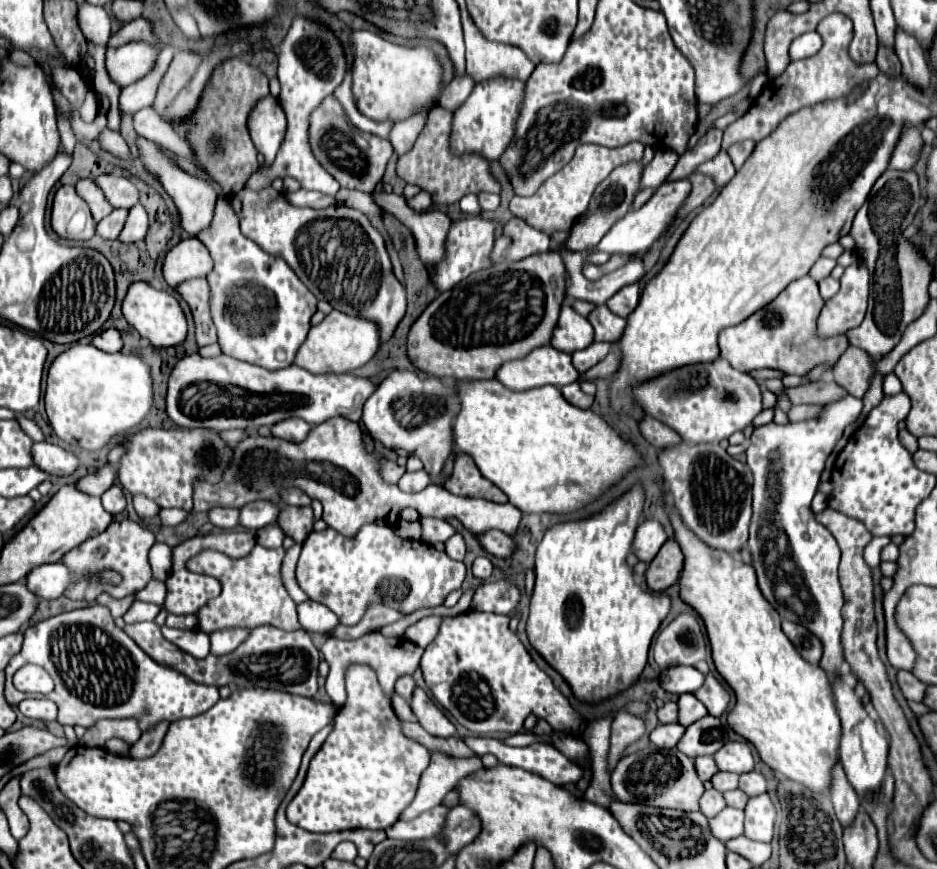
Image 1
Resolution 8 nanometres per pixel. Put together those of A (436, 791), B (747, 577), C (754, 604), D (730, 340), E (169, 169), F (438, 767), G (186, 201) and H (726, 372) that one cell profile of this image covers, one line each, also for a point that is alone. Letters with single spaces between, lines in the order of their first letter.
A F
B C
D
E G
H

